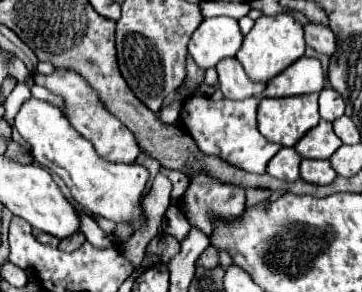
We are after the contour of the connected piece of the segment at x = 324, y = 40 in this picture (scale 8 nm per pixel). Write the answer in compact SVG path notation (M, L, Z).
M312 22L304 26L304 38L306 38L306 44L312 46L318 54L326 54L326 56L336 54L336 36L330 28Z

